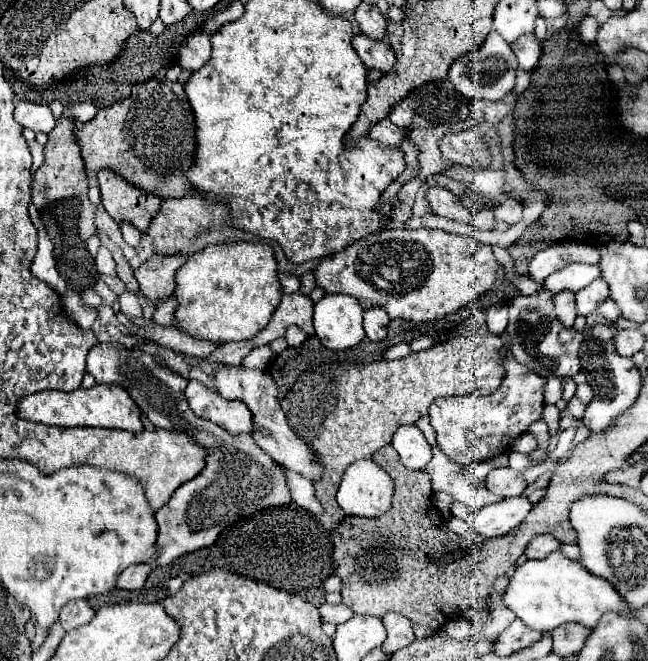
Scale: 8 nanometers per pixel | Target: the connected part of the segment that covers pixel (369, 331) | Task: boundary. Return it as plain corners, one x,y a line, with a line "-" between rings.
370,308
364,314
364,332
366,338
372,342
380,342
386,338
386,326
388,326
390,318
386,316
386,312
382,308

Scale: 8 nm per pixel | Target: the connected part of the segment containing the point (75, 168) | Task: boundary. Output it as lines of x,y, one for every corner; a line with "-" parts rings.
62,116
60,124
48,134
50,142
44,148
44,164
36,170
34,180
30,184
32,188
32,204
36,208
44,208
46,204
66,198
66,196
82,196
88,192
88,176
84,170
84,160
80,156
80,144
74,136
76,122

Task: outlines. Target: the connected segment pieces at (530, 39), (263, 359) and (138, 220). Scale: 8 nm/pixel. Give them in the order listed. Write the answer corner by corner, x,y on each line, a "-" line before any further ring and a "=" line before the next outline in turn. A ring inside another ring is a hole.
530,34
530,36
520,36
516,42
512,42
512,52
518,58
518,64
525,71
533,70
542,56
542,42
=
258,346
258,348
252,348
248,354
246,354
246,358
242,360
242,366
246,366
246,368
268,368
268,364
270,364
270,360
272,360
272,350
270,350
270,346
=
110,168
100,170
96,178
98,178
102,204
108,210
108,214
116,222
128,220
140,232
146,232
152,216
160,208
160,198
126,182

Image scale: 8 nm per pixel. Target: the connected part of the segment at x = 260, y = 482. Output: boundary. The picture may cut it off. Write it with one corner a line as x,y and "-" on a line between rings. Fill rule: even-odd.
94,344
94,348
90,348
88,356
86,356
86,372
92,374
96,378
98,384
120,384
124,390
128,390
128,394
134,398
134,402
146,412
148,420
158,426
158,428
168,428
168,430
180,430
186,432
190,436
194,436
194,440
198,440
200,446
206,446
210,450
210,456
206,460
206,468
190,482
182,484
170,498
168,504
164,504
158,512
156,512
156,520
158,520
158,560
156,566
168,566
170,562
174,562
178,556
188,554
188,552
196,552
204,546
212,546
218,538
218,534
238,522
244,516
250,516
258,510
264,508
272,508
272,506
286,506
292,502
292,494
288,488
288,480
286,480
286,470
284,466
276,464
268,452
264,452
250,434
230,434
224,428
194,416
194,412
190,410
186,398
184,398
184,390
188,380
182,378
178,372
170,370
170,368
162,368
154,362
154,356
144,354
142,350
126,350
126,348
114,348
108,344

